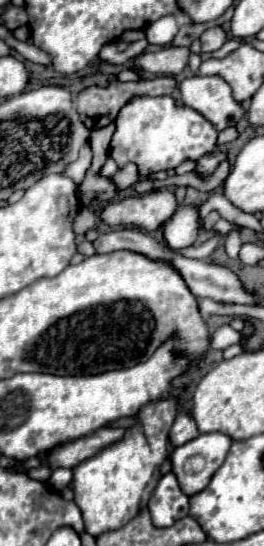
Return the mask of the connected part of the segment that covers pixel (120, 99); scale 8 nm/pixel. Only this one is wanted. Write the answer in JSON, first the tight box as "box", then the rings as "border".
{"box":[77,76,177,128],"border":[[[171,76],[141,82],[113,82],[105,88],[91,86],[77,96],[77,112],[87,128],[103,128],[111,124],[121,106],[135,96],[167,96],[177,88]]]}

